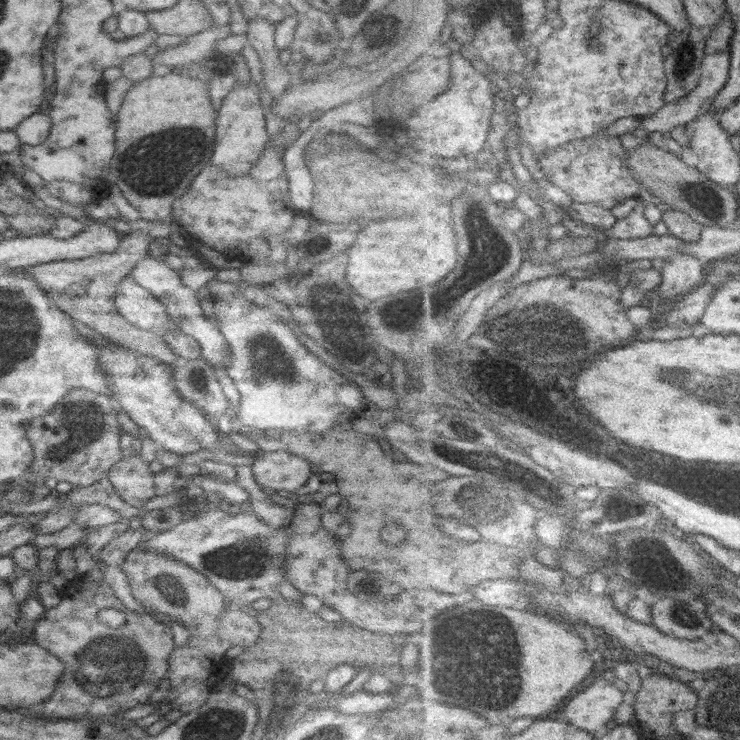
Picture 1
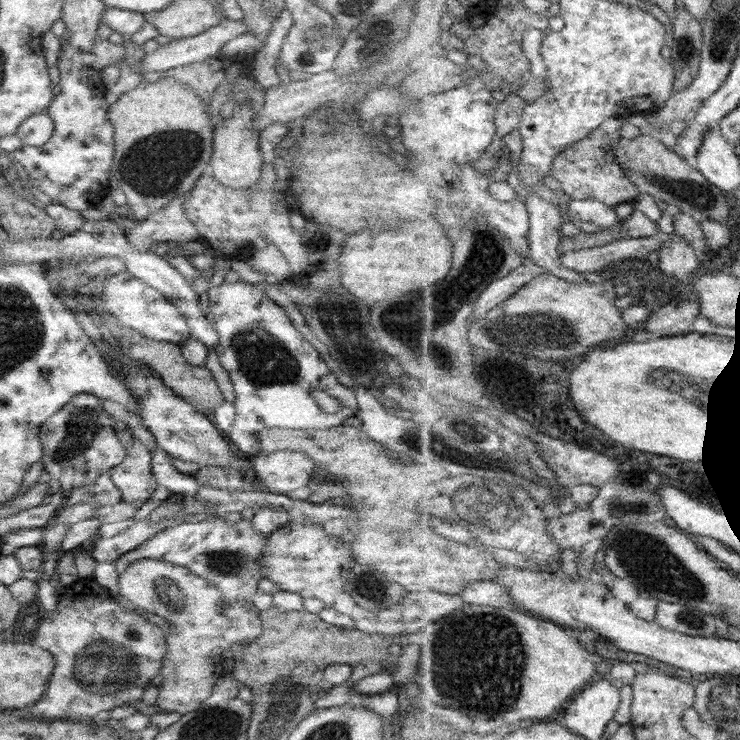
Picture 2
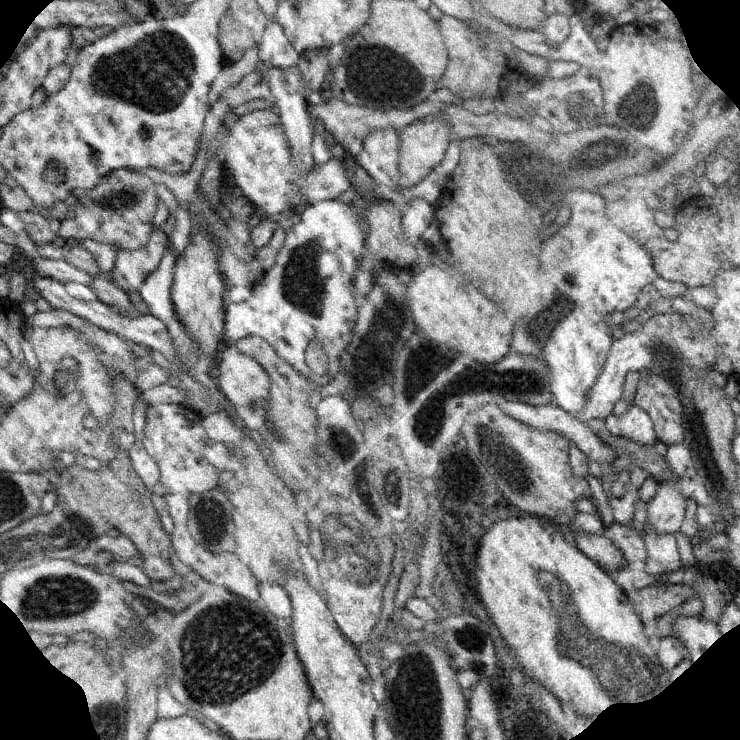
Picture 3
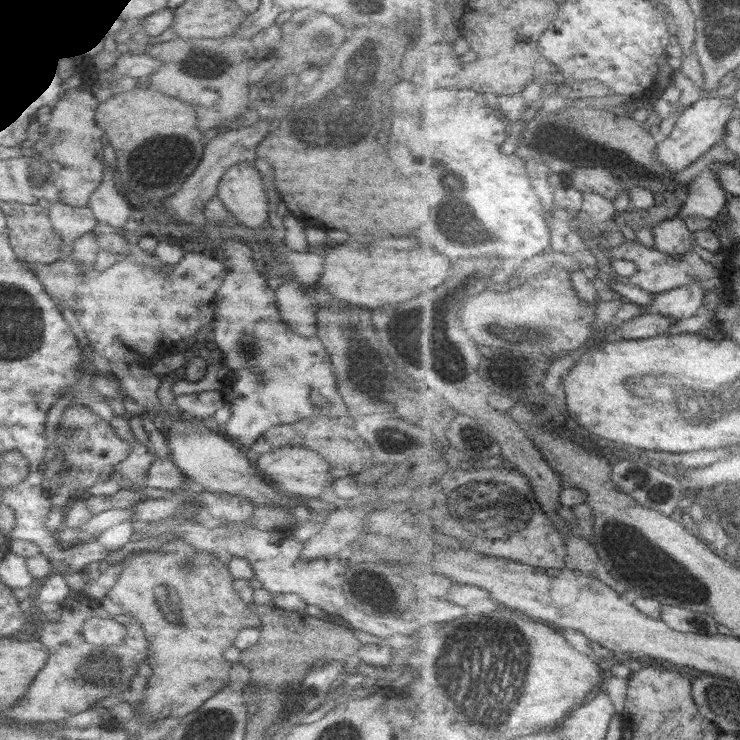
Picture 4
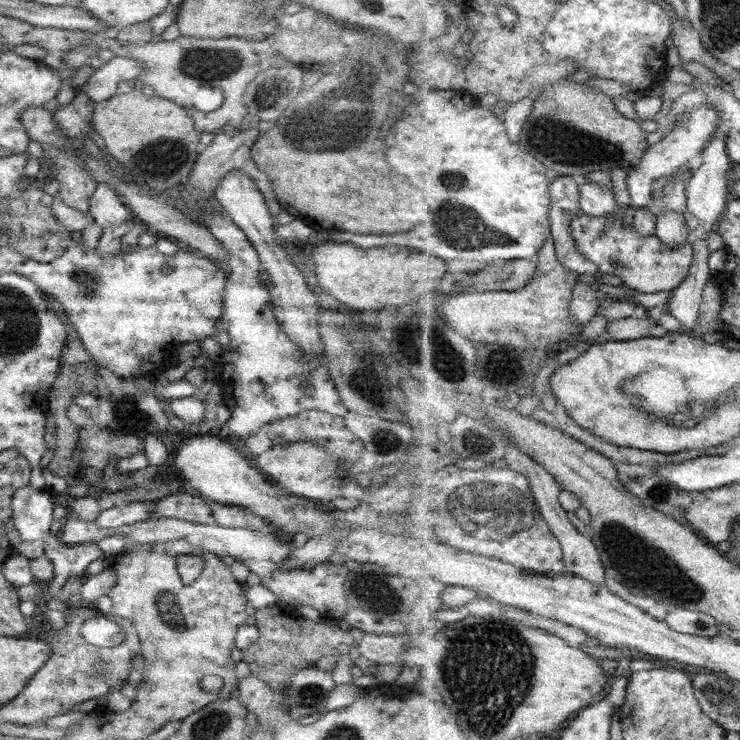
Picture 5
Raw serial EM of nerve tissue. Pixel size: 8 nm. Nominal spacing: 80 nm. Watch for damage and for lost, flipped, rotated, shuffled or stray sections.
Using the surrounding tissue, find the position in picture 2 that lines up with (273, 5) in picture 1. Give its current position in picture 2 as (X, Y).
(273, 5)

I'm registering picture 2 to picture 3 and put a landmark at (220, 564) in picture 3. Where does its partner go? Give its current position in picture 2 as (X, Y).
(411, 612)

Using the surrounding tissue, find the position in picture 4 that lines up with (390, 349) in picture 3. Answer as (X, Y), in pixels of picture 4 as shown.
(368, 341)

